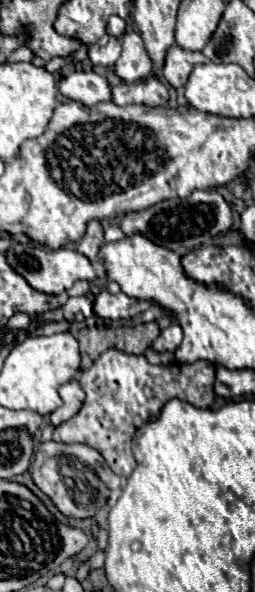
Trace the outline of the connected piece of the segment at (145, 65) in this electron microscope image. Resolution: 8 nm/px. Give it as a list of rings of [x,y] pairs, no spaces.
[[[126,32],[122,36],[122,54],[114,64],[114,72],[124,82],[138,82],[152,76],[154,62],[144,48],[144,40],[138,32]]]

